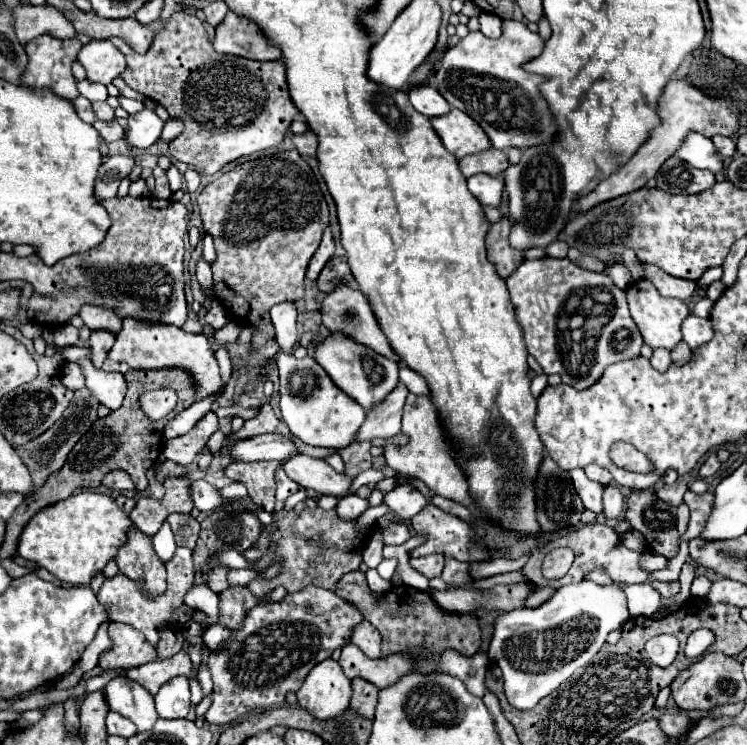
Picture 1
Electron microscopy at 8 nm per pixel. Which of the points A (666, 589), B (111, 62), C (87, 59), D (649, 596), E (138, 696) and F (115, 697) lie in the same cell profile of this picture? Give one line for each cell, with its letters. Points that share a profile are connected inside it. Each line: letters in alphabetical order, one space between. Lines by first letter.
A
B C
D
E F

